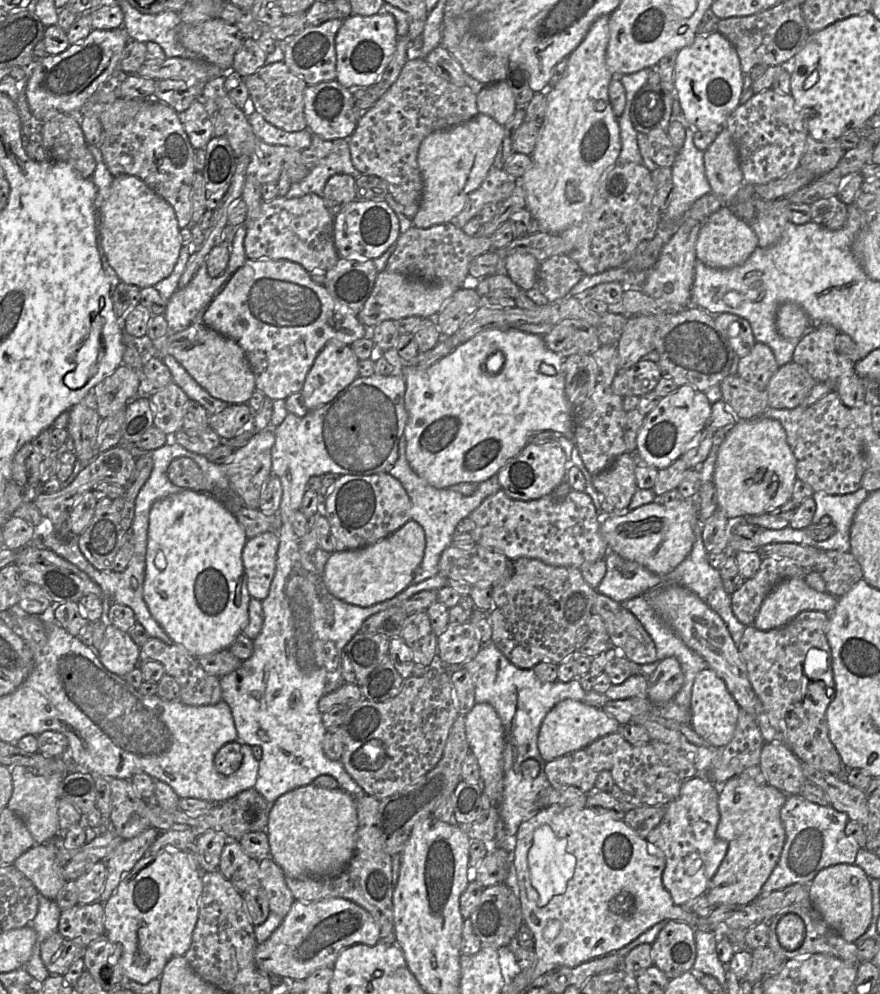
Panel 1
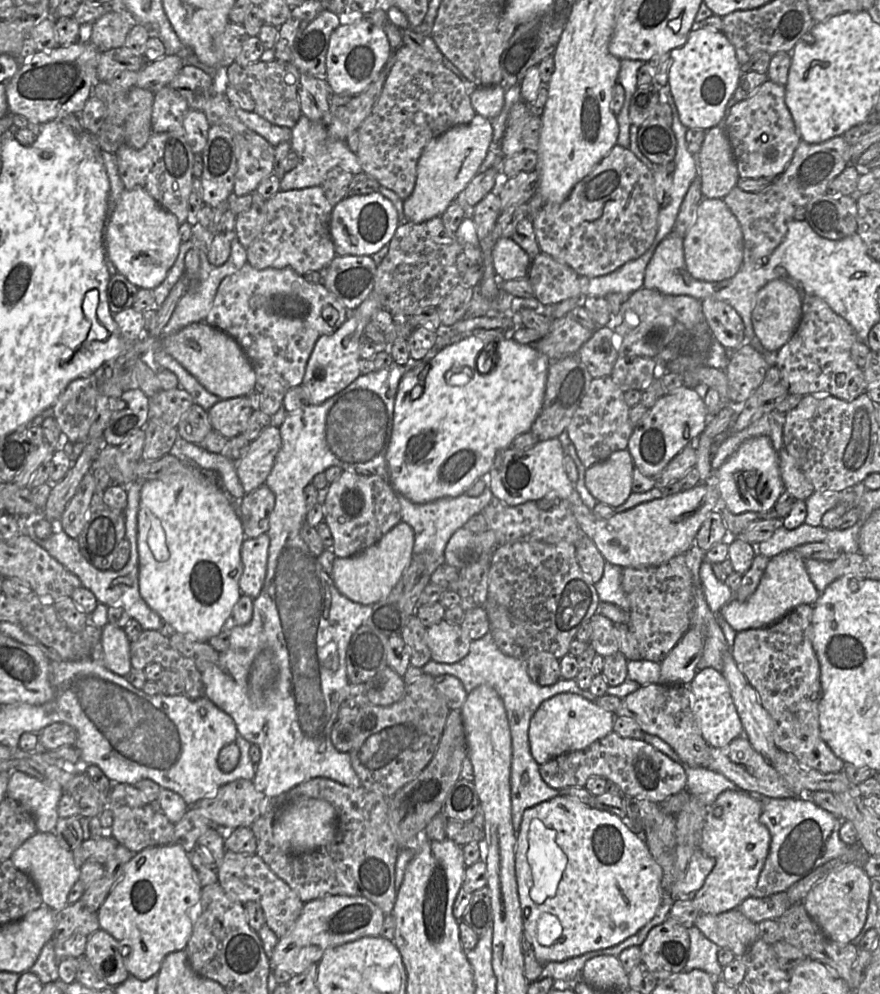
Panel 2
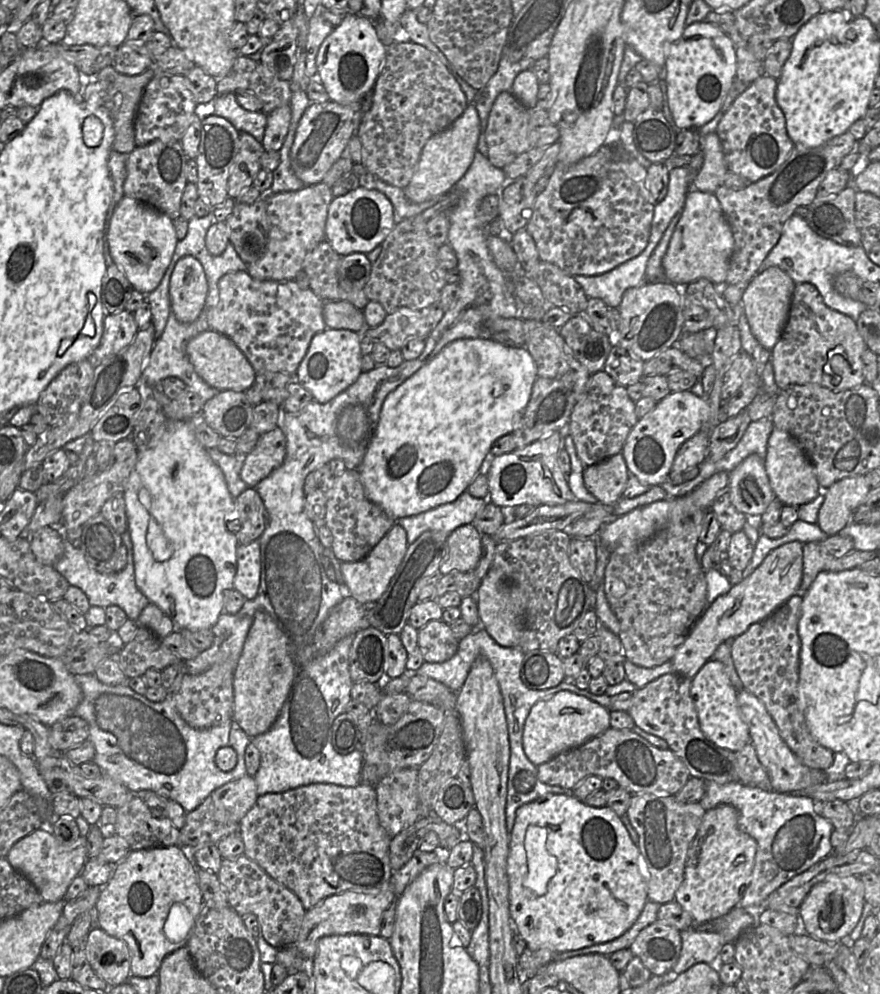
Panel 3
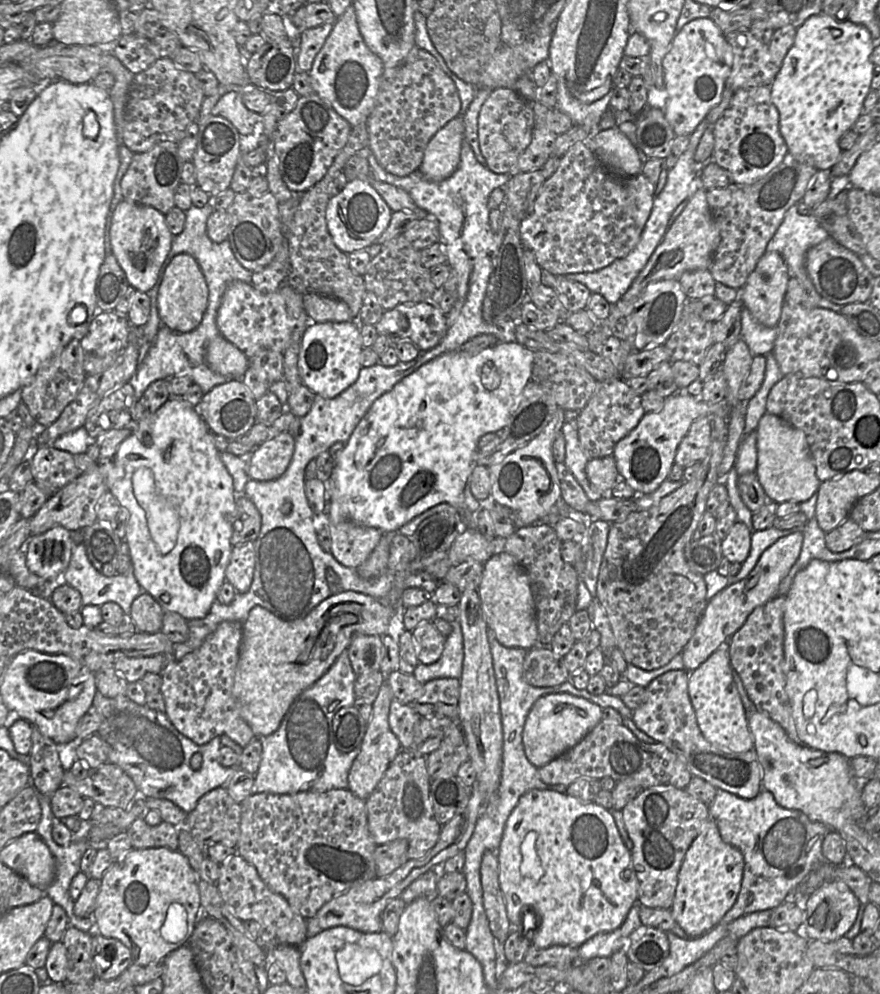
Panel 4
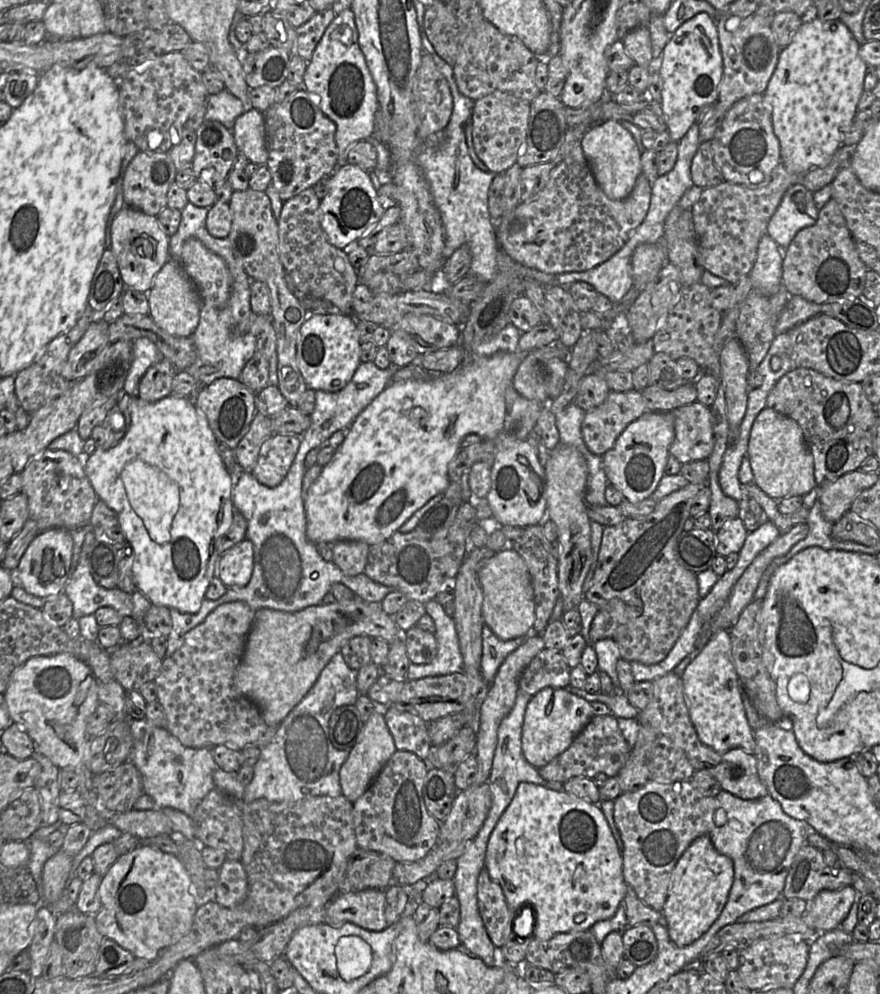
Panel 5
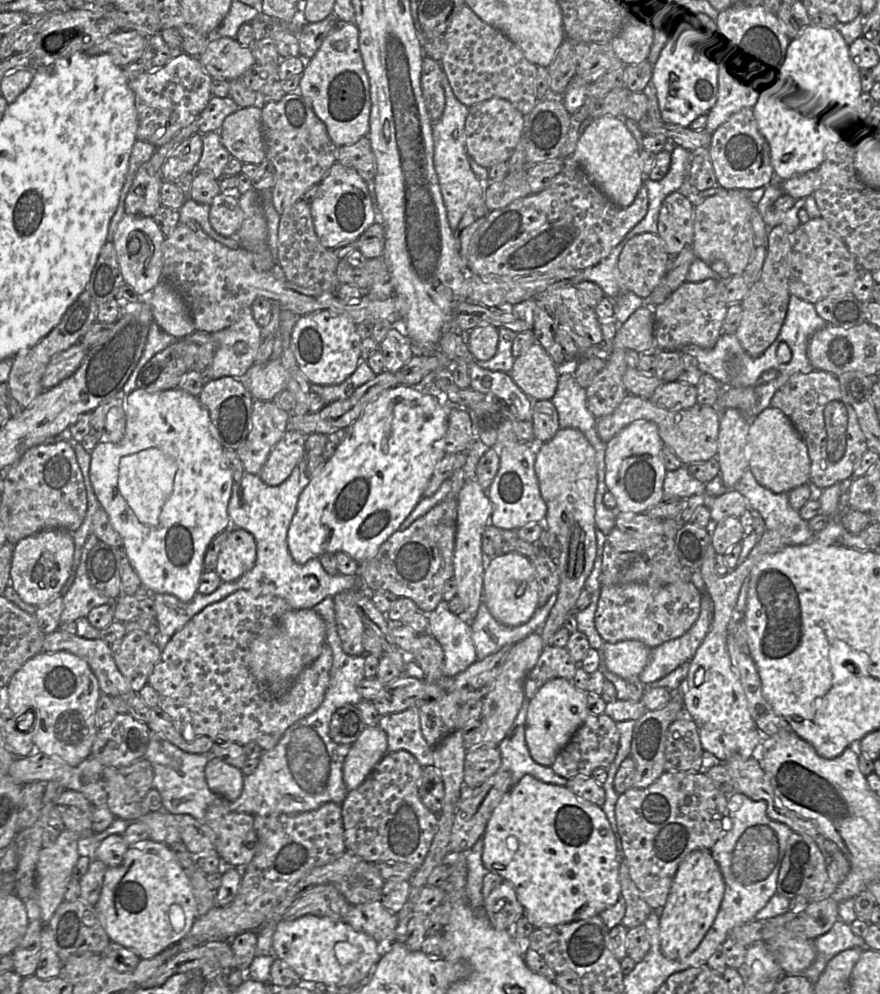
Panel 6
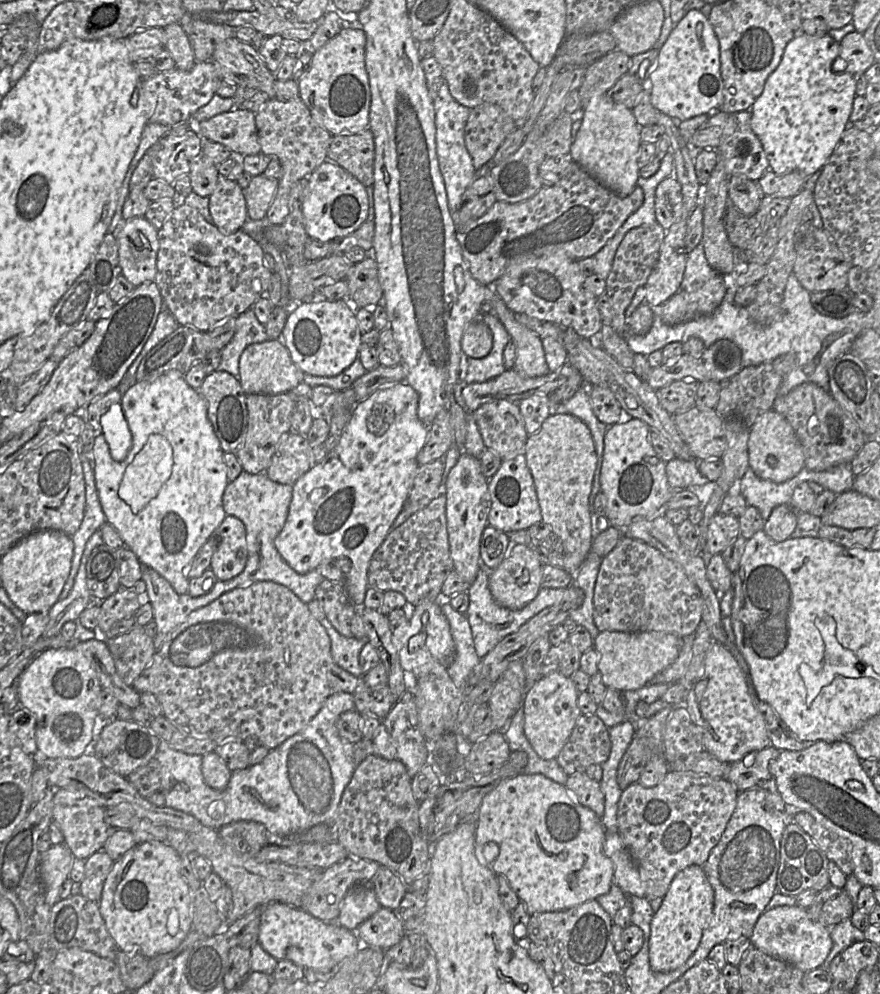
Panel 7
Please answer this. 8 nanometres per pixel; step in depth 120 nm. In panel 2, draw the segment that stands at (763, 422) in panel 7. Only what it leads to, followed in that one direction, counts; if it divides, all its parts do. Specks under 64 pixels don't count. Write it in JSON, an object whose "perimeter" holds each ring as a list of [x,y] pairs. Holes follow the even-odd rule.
{"perimeter":[[[782,448],[778,451],[779,469],[785,491],[788,491],[796,500],[806,500],[815,489],[807,480],[795,459]]]}

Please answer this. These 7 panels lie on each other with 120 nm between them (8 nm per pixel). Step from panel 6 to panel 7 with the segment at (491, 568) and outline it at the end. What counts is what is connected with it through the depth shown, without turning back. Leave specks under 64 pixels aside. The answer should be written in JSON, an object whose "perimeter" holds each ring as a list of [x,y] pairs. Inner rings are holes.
{"perimeter":[[[516,544],[489,577],[492,597],[500,606],[521,610],[538,595],[542,583],[543,563],[525,544]]]}

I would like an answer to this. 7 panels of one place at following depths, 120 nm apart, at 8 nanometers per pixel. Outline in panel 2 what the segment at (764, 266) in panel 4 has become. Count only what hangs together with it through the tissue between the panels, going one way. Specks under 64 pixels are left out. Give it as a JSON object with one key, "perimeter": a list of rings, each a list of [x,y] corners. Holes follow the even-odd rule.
{"perimeter":[[[775,279],[765,284],[756,294],[752,310],[752,324],[762,345],[770,351],[778,351],[793,335],[802,315],[802,297],[788,282]]]}

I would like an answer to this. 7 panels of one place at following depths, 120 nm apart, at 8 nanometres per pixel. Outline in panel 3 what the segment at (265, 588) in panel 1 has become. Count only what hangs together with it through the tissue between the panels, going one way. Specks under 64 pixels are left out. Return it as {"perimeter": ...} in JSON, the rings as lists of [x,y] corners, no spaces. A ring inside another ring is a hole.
{"perimeter":[[[259,540],[237,547],[237,564],[234,576],[234,589],[246,599],[256,597],[261,578],[261,552]]]}

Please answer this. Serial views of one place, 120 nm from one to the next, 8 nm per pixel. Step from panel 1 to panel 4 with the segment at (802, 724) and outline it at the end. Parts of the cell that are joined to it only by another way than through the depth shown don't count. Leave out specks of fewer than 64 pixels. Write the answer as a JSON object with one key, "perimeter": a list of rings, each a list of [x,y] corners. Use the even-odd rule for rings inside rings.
{"perimeter":[[[776,595],[750,613],[742,627],[730,637],[730,662],[732,668],[739,674],[756,709],[766,713],[777,722],[794,743],[802,744],[797,733],[789,698],[785,691],[786,676],[783,672],[785,600],[785,595]]]}

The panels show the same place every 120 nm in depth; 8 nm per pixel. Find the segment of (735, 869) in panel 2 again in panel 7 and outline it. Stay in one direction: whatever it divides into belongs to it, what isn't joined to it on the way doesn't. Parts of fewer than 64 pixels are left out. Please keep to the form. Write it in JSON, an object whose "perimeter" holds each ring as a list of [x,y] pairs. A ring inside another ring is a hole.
{"perimeter":[[[691,865],[677,873],[672,880],[666,895],[662,899],[662,904],[651,920],[651,930],[649,937],[649,963],[654,972],[669,973],[680,966],[696,951],[703,931],[707,928],[714,907],[714,890],[708,878],[699,865]]]}

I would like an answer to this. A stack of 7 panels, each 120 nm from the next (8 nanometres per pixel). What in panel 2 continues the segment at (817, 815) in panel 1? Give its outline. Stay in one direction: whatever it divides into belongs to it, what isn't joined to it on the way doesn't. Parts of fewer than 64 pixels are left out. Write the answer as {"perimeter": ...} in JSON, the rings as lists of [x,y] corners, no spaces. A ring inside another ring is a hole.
{"perimeter":[[[756,797],[761,805],[760,822],[770,833],[770,848],[751,897],[764,898],[786,892],[817,867],[844,855],[849,846],[839,838],[842,820],[817,806],[807,797]]]}

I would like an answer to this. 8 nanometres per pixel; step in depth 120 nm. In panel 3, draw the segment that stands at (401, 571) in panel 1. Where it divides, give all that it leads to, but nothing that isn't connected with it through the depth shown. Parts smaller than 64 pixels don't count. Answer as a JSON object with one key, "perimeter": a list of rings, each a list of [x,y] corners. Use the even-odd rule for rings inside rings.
{"perimeter":[[[394,523],[364,558],[353,562],[341,562],[340,570],[343,584],[348,594],[361,603],[376,602],[388,587],[406,553],[407,547],[405,529],[401,525]]]}

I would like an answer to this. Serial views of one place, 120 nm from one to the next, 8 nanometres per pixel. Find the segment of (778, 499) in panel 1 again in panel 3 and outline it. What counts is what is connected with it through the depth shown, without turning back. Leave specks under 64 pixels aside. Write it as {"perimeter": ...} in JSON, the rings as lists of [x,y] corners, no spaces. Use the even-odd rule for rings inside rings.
{"perimeter":[[[750,454],[729,472],[728,492],[732,504],[760,524],[760,517],[776,499],[765,470],[765,459]]]}

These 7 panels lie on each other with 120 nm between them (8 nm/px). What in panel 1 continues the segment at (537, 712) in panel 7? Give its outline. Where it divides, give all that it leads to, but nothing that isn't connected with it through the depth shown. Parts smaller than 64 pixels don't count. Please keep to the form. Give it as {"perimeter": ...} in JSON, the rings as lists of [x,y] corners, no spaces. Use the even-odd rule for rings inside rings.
{"perimeter":[[[564,700],[555,705],[545,716],[539,730],[537,746],[545,762],[550,762],[566,754],[580,750],[592,742],[619,730],[618,721],[582,701]]]}

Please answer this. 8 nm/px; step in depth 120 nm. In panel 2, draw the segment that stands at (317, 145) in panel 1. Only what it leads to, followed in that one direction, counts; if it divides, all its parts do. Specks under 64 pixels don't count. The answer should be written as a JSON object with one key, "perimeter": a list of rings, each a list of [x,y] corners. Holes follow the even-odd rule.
{"perimeter":[[[302,114],[296,125],[291,128],[292,138],[289,143],[291,150],[298,155],[299,163],[280,179],[281,191],[321,186],[327,173],[335,168],[346,170],[353,176],[363,171],[356,153],[349,149],[347,142],[332,138],[326,126],[326,124],[313,121]]]}

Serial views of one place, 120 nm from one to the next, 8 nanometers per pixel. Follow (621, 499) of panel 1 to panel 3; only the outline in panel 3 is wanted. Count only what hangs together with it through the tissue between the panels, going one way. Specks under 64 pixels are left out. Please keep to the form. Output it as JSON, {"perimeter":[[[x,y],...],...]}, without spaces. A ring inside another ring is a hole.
{"perimeter":[[[621,452],[586,466],[583,472],[586,489],[604,505],[614,505],[623,497],[629,471]]]}

